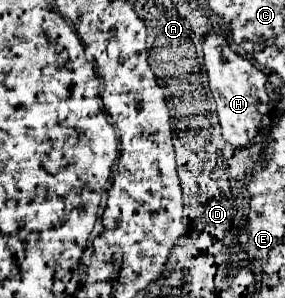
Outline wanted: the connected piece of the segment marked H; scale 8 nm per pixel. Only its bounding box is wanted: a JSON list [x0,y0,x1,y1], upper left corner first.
[203,32,269,150]

